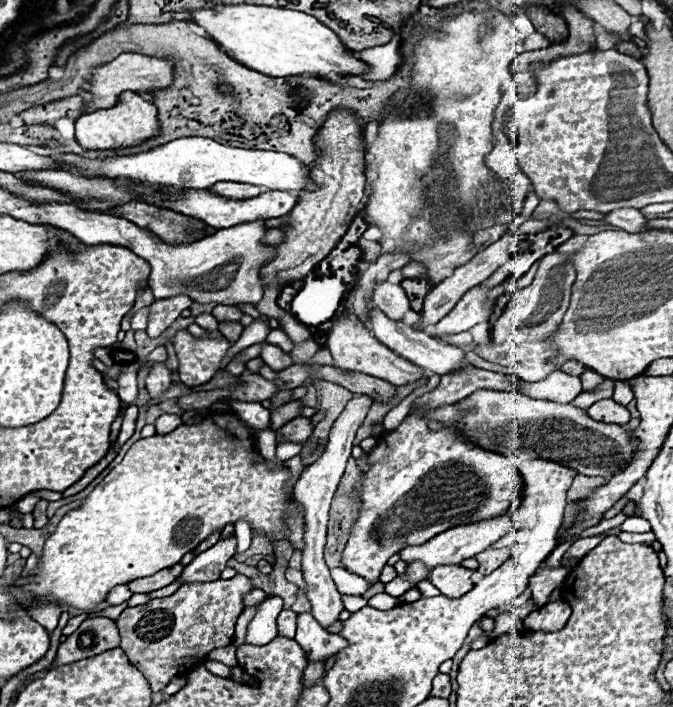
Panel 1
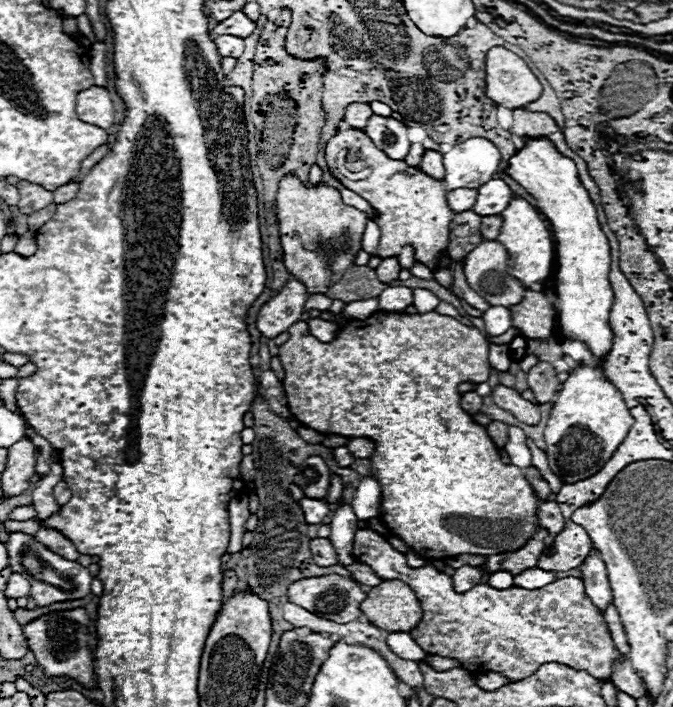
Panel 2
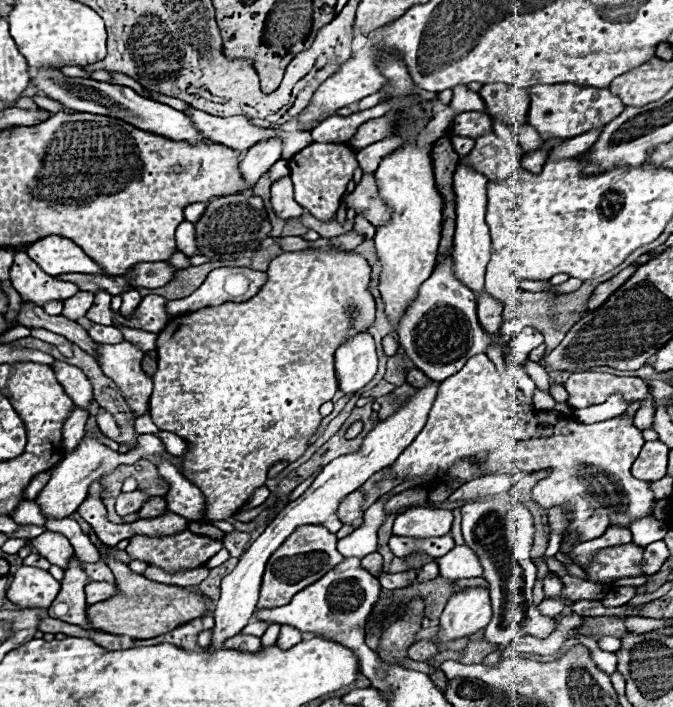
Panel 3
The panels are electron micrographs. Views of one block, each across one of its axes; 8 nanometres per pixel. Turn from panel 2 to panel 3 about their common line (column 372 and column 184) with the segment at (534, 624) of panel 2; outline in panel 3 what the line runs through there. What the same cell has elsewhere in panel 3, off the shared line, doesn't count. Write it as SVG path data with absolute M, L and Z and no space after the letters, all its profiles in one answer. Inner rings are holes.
M184 530L180 534L174 534L174 536L164 536L164 538L132 536L130 542L136 542L136 552L144 552L144 562L148 566L158 566L166 572L180 572L180 570L200 568L222 548L222 542L206 538L206 536L196 536L188 530Z

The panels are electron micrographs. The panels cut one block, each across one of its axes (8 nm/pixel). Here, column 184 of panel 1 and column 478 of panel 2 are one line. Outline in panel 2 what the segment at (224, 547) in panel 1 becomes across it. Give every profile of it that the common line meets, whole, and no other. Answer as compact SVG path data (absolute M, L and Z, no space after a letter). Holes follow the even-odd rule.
M462 566L462 568L454 570L452 580L454 580L454 588L458 592L466 592L482 580L482 570L478 566Z

